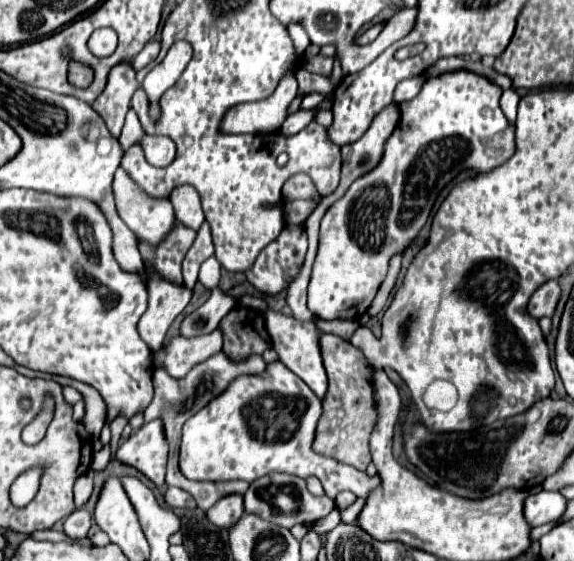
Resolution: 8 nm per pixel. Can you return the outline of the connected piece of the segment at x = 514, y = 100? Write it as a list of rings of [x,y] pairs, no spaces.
[[[514,89],[504,91],[502,97],[500,97],[500,109],[502,109],[502,113],[510,119],[510,123],[516,121],[516,107],[518,107],[518,101],[520,101],[520,95],[518,95]]]

